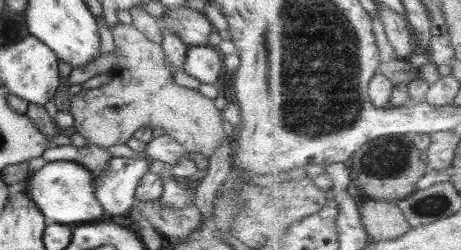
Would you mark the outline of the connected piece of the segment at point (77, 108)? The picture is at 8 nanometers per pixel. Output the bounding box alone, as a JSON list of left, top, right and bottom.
[69,22,233,158]

